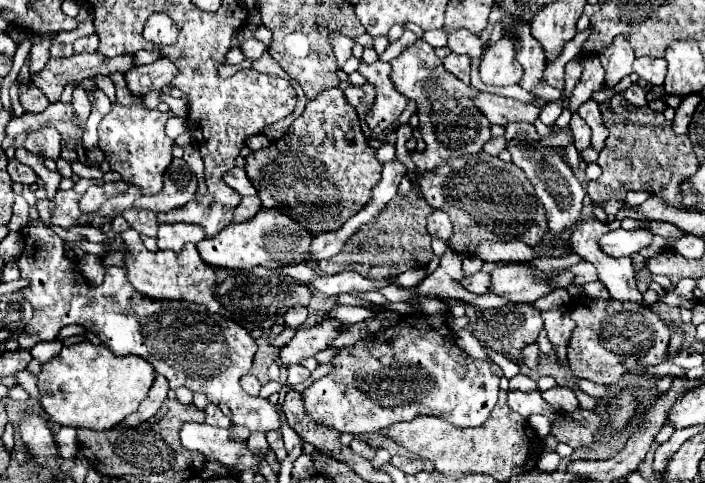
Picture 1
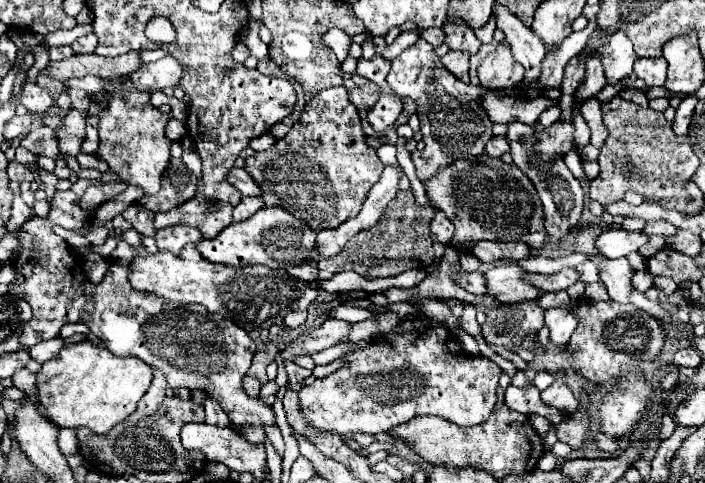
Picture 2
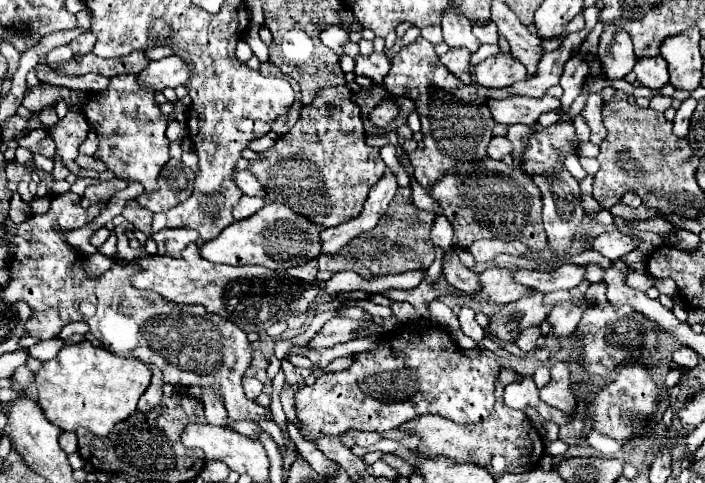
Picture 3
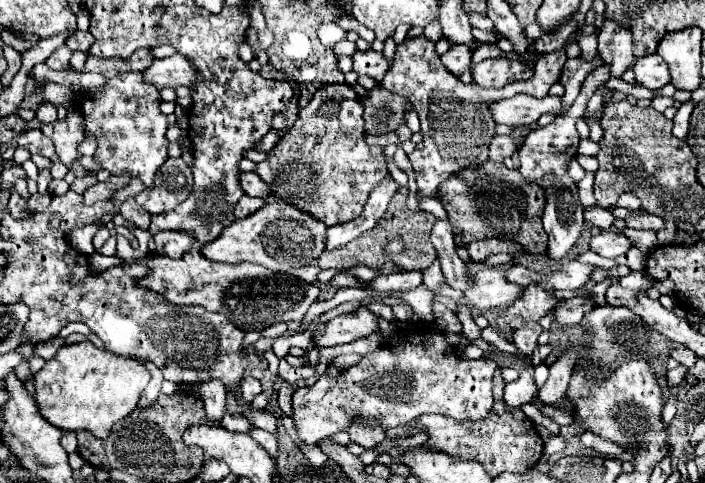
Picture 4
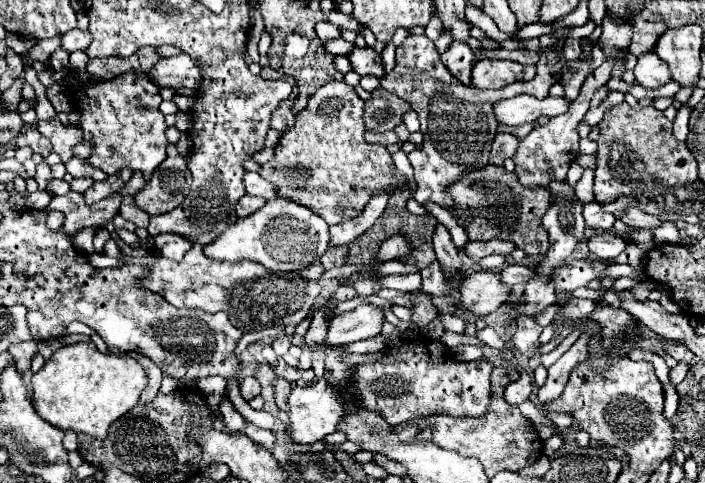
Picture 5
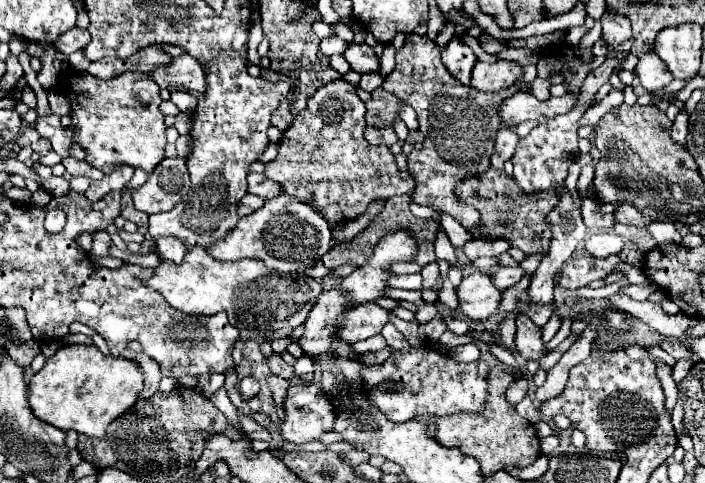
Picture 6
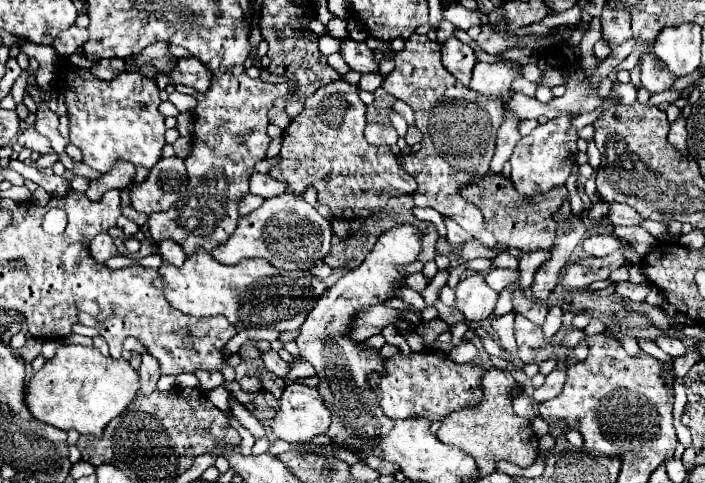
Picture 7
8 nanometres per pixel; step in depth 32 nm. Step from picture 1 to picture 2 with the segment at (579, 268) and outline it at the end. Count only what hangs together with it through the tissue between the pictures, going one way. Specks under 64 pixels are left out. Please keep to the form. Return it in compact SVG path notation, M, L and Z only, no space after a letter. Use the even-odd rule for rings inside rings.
M586 260L584 264L580 264L580 266L576 266L576 270L580 272L580 280L582 282L598 282L600 278L598 278L598 268L594 266L594 262L590 262L590 260Z

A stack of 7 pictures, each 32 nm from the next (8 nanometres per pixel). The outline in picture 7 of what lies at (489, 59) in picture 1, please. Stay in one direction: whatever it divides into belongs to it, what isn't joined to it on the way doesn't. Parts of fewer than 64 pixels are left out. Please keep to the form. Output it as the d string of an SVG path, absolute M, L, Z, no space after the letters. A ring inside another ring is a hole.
M500 60L494 64L488 62L478 62L474 72L472 72L472 80L470 80L470 88L480 92L480 94L488 94L488 96L500 96L504 102L510 98L512 94L512 80L518 76L516 72L516 64Z

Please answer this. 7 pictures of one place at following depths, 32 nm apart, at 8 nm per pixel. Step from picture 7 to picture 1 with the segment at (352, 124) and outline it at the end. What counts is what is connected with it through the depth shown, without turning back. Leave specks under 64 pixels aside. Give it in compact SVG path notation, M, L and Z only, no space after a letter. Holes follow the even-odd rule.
M338 88L324 90L318 98L308 100L306 110L286 134L246 156L244 168L252 184L256 184L262 208L282 210L312 236L332 232L352 218L370 200L370 190L378 184L382 172L376 150L368 148L360 130L356 110L346 104ZM298 154L320 164L300 164Z

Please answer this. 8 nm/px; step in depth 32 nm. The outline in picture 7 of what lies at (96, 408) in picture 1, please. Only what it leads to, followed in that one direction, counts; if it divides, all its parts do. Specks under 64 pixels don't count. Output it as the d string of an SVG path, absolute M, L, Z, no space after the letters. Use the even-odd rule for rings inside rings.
M58 346L58 352L52 360L46 360L44 368L38 370L30 382L26 384L26 404L36 420L42 420L46 424L52 424L60 430L78 430L80 434L90 436L102 436L104 428L112 418L116 418L120 412L126 410L126 406L136 398L140 392L138 372L130 366L124 358L106 358L100 354L94 346Z

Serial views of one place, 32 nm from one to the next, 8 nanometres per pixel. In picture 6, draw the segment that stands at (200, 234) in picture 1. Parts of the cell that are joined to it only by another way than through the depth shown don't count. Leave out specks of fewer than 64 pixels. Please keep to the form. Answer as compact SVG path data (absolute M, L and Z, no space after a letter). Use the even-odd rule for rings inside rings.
M160 236L160 240L156 240L156 252L160 254L160 258L180 264L184 254L188 252L188 246L174 236Z

